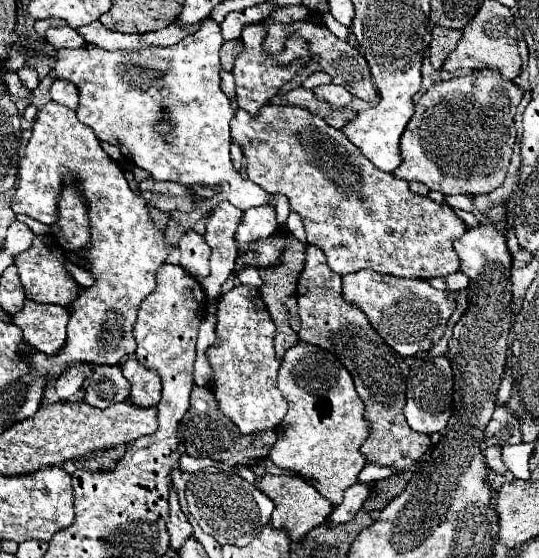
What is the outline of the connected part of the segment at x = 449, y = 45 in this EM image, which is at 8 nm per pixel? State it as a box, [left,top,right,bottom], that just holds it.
[429,26,461,70]

